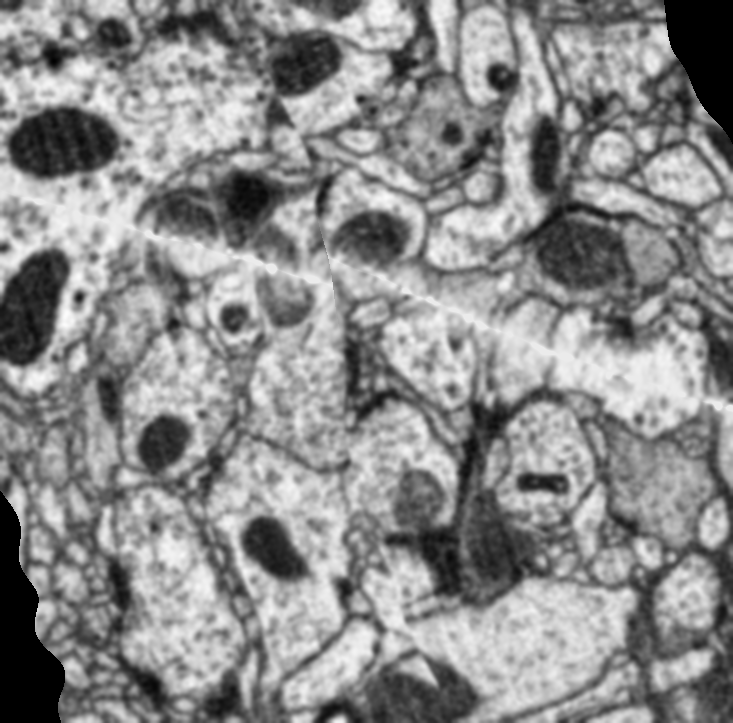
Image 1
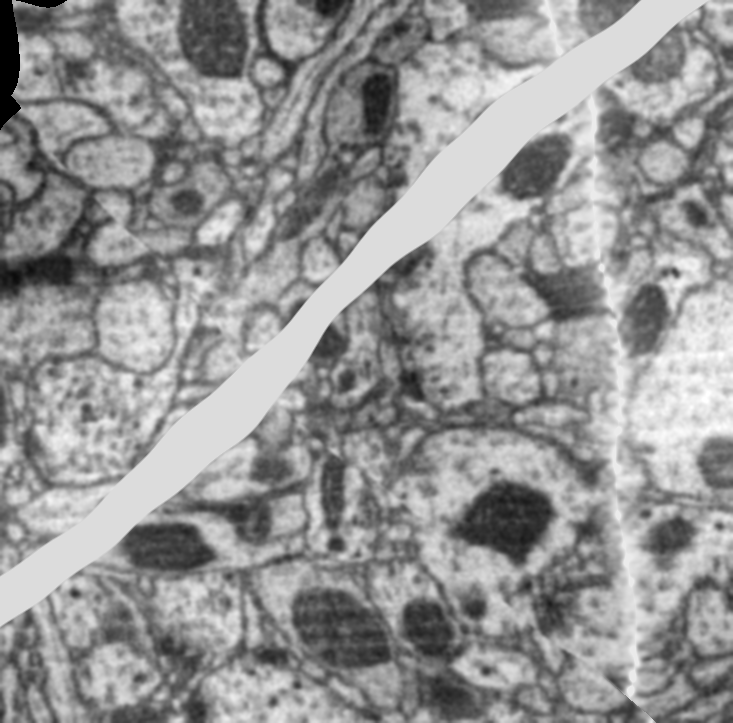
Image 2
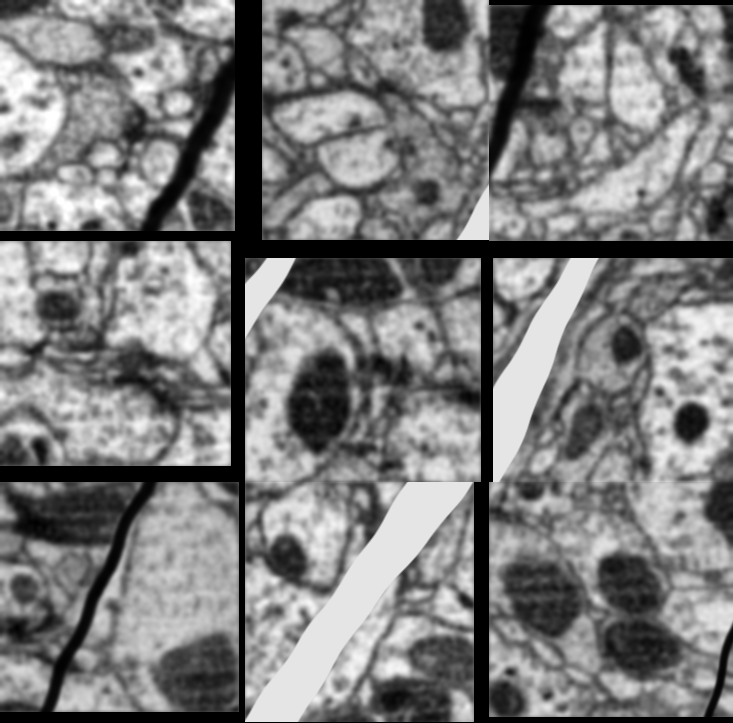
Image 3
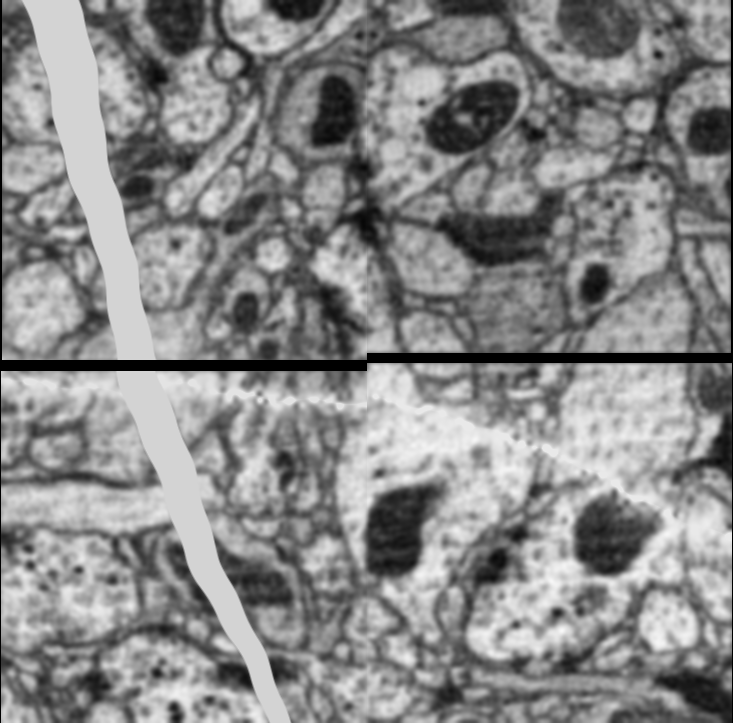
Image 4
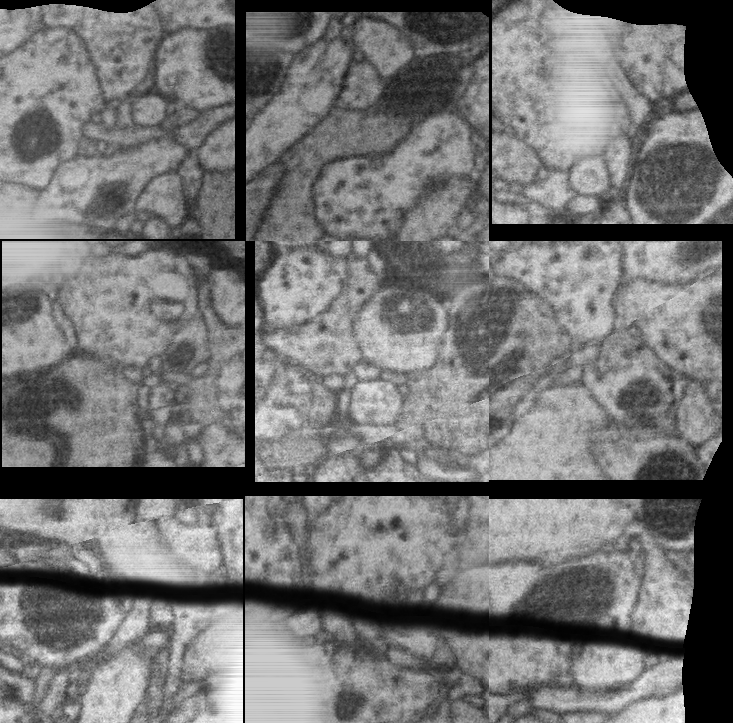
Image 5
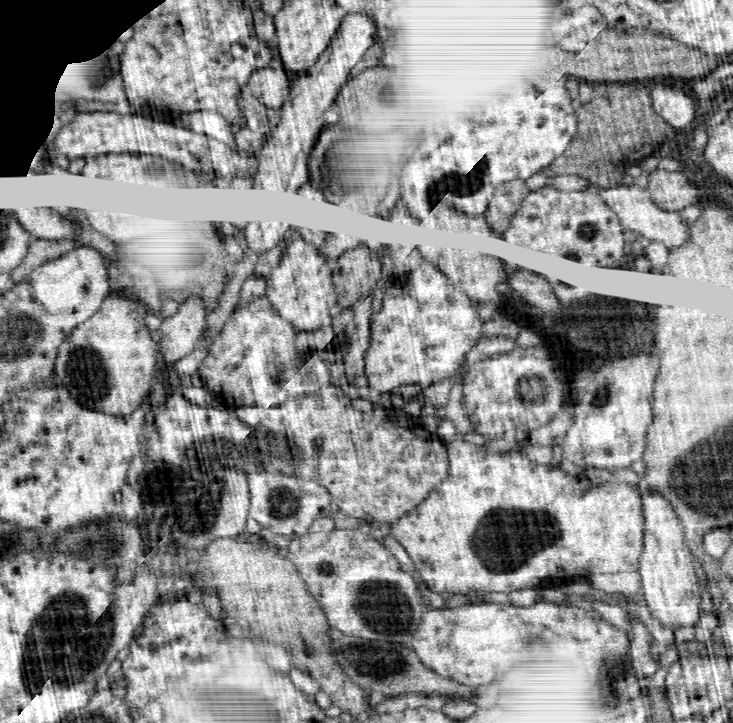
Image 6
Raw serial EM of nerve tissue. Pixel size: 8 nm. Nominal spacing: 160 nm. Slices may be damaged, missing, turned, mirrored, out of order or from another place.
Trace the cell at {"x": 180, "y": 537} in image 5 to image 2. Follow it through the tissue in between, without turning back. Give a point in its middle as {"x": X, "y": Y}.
{"x": 168, "y": 544}

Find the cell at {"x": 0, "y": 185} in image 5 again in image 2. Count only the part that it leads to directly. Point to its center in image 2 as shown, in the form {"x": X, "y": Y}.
{"x": 111, "y": 162}

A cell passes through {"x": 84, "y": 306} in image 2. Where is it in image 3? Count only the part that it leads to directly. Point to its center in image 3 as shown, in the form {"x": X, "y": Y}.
{"x": 273, "y": 203}

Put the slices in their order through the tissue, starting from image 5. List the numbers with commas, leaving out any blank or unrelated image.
5, 4, 2, 3, 6, 1

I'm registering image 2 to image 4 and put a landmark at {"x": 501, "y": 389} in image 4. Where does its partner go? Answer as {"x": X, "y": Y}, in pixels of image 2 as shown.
{"x": 561, "y": 415}

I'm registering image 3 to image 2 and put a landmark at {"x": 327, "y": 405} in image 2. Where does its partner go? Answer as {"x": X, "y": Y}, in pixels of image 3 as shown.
{"x": 39, "y": 364}

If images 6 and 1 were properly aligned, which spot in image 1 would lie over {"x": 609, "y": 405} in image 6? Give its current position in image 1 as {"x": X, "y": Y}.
{"x": 424, "y": 558}

